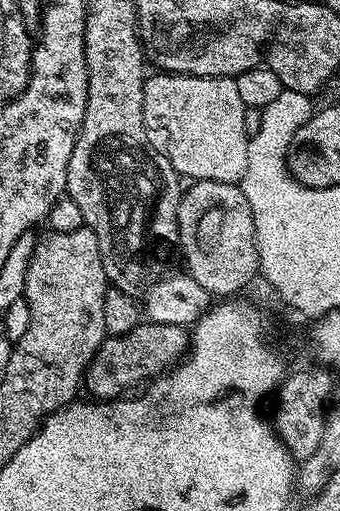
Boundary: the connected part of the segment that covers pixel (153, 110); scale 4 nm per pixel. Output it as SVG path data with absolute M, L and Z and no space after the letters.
M152 74L145 77L144 126L150 140L172 162L177 175L187 176L187 181L211 180L238 184L248 166L250 133L245 130L245 114L248 111L240 102L236 82L232 76L179 76L177 74Z

